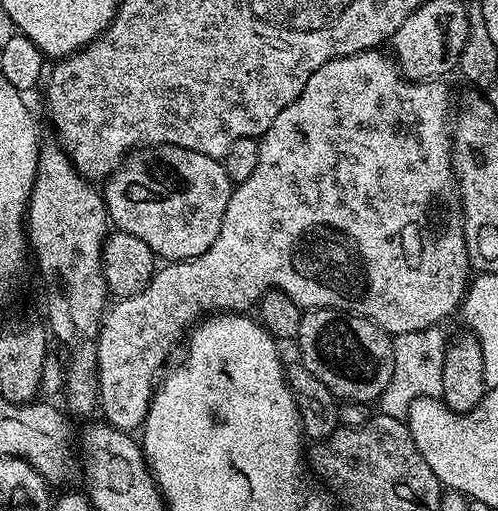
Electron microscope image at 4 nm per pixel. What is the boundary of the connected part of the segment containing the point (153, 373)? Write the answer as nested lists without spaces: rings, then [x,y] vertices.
[[[381,49],[365,50],[359,54],[353,54],[347,58],[337,58],[336,60],[328,60],[328,64],[324,64],[320,68],[316,68],[316,72],[312,72],[312,76],[308,76],[308,84],[304,84],[304,92],[300,92],[300,96],[296,96],[296,100],[292,100],[292,104],[288,104],[288,108],[284,108],[284,112],[280,112],[276,116],[276,120],[272,120],[272,128],[268,128],[268,132],[264,132],[258,139],[258,147],[260,148],[260,157],[256,169],[252,172],[252,176],[248,176],[248,180],[237,183],[231,189],[230,199],[228,200],[228,208],[224,208],[224,220],[220,224],[220,232],[216,236],[216,240],[212,244],[212,248],[208,248],[208,252],[204,252],[195,258],[189,258],[183,262],[166,262],[159,265],[155,269],[153,278],[144,288],[144,292],[136,292],[136,296],[128,296],[127,298],[117,299],[103,313],[102,321],[98,327],[98,401],[100,403],[100,414],[109,425],[115,426],[118,430],[134,432],[141,427],[146,421],[146,413],[150,407],[150,399],[154,396],[156,383],[159,381],[160,375],[163,373],[164,367],[171,361],[170,353],[179,346],[187,337],[188,331],[199,320],[205,319],[207,316],[213,315],[215,312],[250,312],[258,305],[258,301],[262,299],[269,290],[279,290],[288,296],[292,296],[292,300],[296,300],[296,304],[303,308],[311,310],[344,310],[348,314],[358,314],[362,318],[371,318],[377,326],[384,328],[387,334],[397,336],[404,332],[416,332],[417,330],[428,330],[437,327],[437,322],[442,322],[454,309],[463,305],[468,283],[472,278],[472,267],[468,260],[468,248],[464,240],[464,220],[462,219],[462,199],[458,197],[458,182],[454,178],[454,165],[452,164],[452,156],[450,155],[450,143],[452,141],[452,118],[450,114],[450,90],[445,86],[445,81],[431,80],[429,82],[411,82],[406,78],[401,70],[398,69],[393,57],[389,53],[381,54]]]

